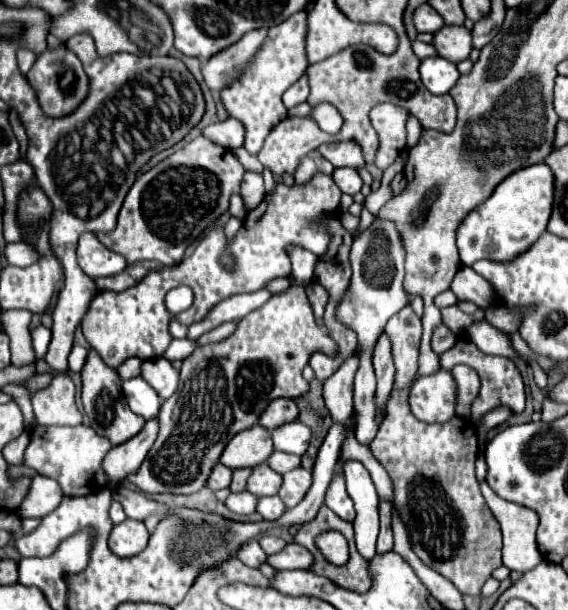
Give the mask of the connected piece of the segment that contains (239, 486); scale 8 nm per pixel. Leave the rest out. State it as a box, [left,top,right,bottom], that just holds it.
[231,468,251,492]

